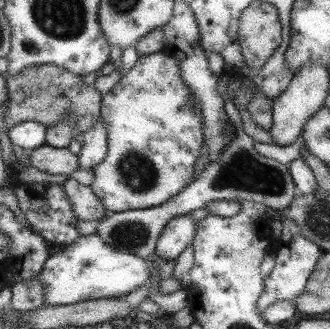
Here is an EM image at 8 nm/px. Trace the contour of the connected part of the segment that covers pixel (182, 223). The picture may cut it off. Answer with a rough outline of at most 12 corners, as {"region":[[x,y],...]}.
{"region":[[186,215],[165,224],[154,254],[173,261],[196,234]]}

